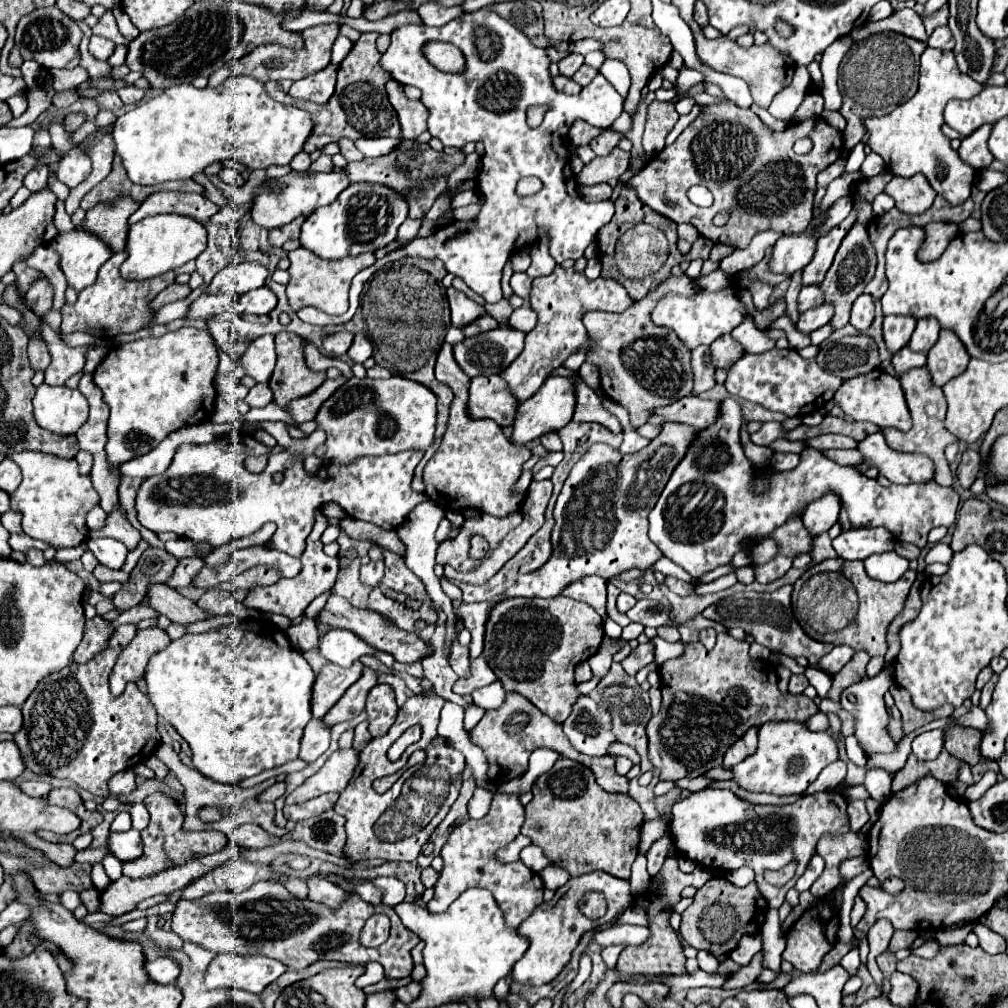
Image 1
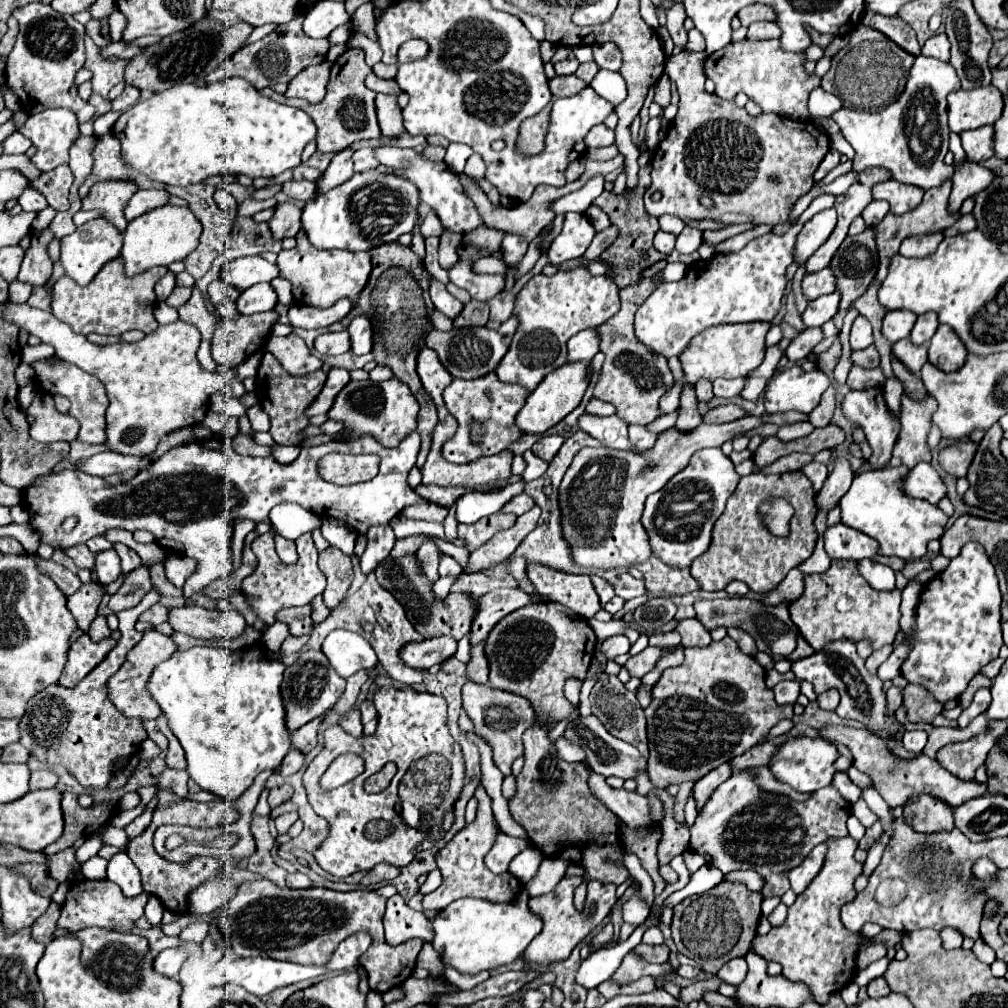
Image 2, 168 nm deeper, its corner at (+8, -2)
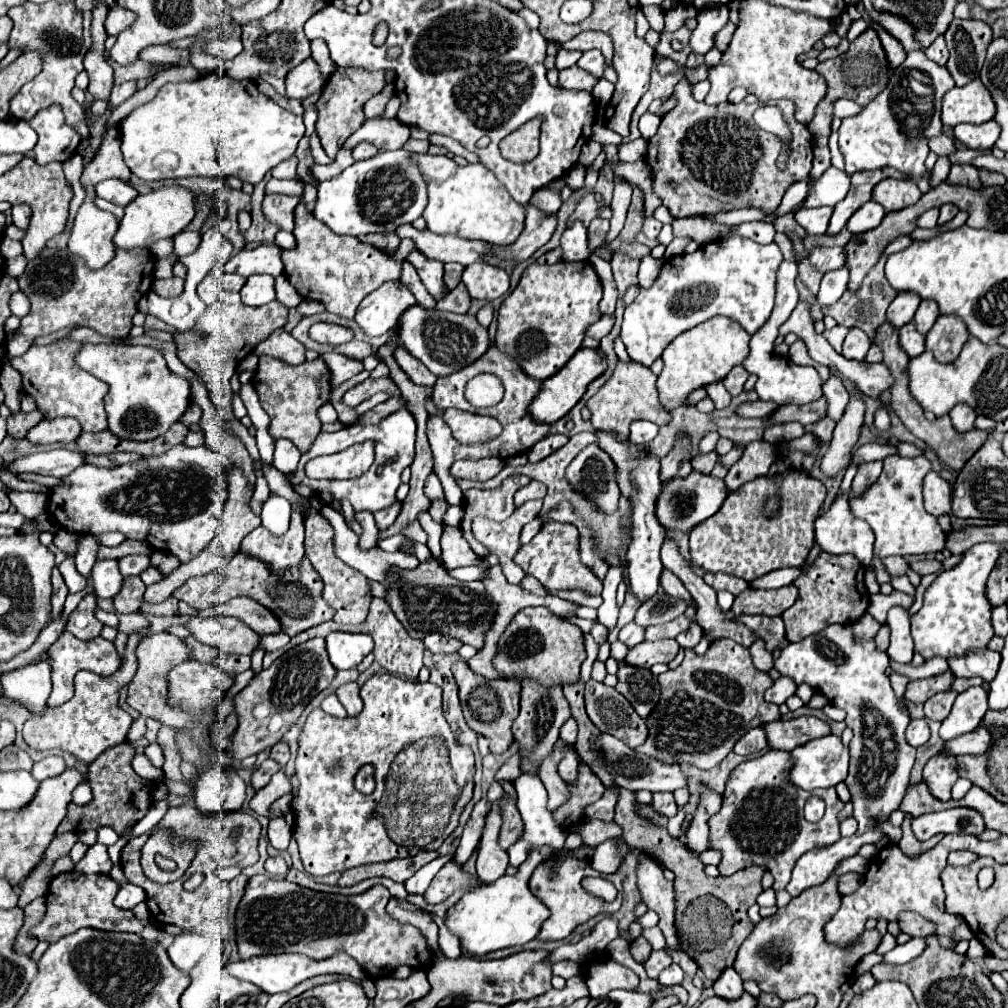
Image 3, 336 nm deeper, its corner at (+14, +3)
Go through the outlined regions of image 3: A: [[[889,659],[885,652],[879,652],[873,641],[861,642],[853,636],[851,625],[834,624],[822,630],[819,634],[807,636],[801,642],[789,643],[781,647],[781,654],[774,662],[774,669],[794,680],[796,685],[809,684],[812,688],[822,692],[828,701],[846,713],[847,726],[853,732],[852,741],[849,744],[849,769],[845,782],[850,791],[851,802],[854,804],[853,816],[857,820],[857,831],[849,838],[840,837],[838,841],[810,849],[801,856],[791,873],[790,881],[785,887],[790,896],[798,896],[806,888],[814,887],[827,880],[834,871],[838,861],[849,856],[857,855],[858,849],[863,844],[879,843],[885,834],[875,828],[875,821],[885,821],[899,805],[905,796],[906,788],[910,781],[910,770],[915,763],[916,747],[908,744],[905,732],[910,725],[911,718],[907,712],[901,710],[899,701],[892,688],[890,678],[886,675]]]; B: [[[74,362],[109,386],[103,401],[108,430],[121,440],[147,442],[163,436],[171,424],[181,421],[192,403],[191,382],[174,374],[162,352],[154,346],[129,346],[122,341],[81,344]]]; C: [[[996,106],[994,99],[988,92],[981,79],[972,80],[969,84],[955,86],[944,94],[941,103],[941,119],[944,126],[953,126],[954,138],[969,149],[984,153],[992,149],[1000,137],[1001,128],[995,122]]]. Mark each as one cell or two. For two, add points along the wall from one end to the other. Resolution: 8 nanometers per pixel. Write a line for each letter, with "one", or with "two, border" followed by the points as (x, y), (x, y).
A: one
B: one
C: two, border (992, 119), (990, 118), (977, 124), (960, 122), (954, 127)

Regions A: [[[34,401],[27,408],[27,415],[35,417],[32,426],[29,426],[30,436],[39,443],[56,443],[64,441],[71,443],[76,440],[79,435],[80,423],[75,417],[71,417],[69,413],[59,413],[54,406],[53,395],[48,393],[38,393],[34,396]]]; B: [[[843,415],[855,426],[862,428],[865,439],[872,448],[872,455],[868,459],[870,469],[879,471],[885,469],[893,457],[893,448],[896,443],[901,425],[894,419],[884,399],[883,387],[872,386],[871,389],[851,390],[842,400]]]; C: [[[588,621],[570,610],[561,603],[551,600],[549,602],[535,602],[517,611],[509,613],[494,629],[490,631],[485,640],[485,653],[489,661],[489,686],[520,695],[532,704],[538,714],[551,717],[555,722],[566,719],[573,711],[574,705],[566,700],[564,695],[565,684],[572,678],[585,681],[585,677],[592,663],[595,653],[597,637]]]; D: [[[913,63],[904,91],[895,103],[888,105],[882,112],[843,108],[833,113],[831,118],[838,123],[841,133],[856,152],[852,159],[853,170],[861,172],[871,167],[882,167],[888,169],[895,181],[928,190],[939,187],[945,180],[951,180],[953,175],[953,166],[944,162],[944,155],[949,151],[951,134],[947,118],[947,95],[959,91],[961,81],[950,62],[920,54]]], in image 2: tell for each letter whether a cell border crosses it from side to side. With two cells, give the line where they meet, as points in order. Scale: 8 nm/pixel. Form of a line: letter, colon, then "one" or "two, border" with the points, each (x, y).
A: one
B: one
C: one
D: one

